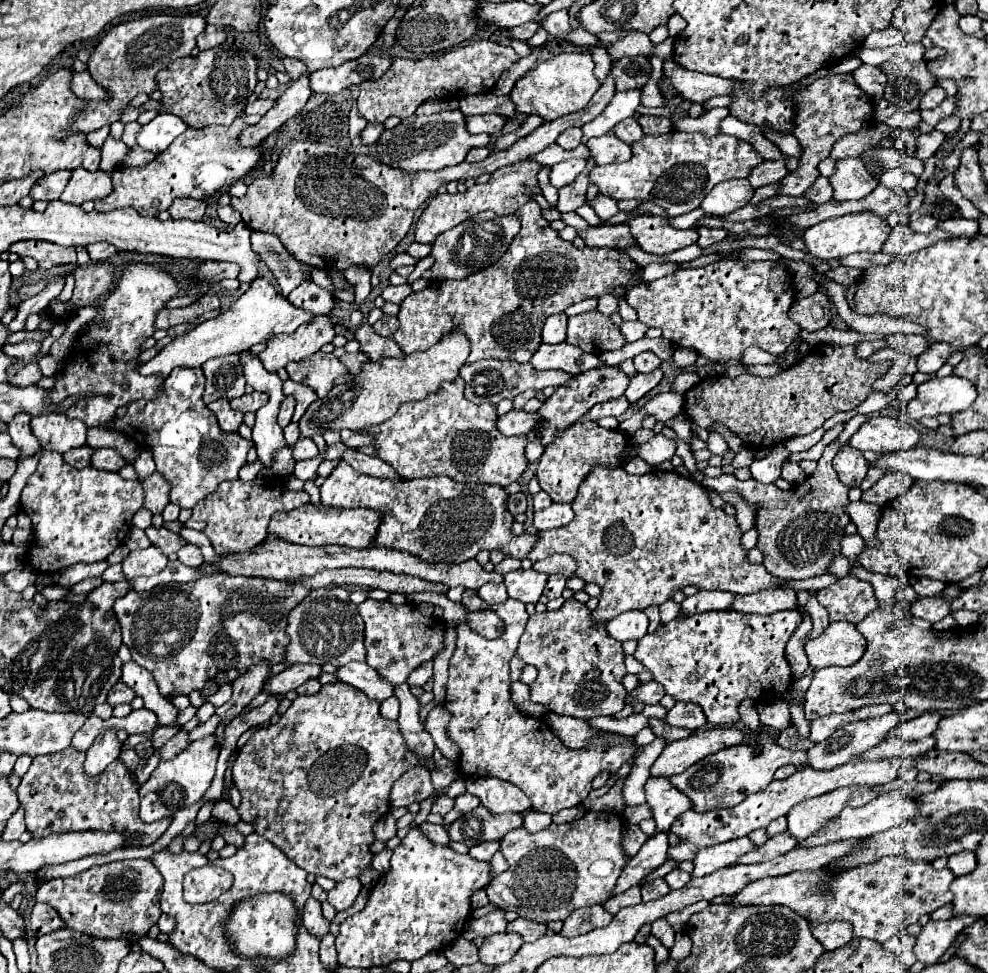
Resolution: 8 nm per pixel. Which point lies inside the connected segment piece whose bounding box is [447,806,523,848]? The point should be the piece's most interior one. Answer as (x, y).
(478, 826)

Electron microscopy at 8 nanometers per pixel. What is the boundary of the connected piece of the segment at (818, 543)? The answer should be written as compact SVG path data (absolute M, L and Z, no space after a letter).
M829 444L825 448L823 456L819 458L817 472L813 476L807 476L803 484L797 484L789 490L779 490L775 484L761 484L753 478L741 482L733 474L721 474L719 478L707 478L705 480L705 486L711 486L721 494L723 492L737 492L747 504L755 506L755 526L753 528L759 534L757 536L757 548L765 556L765 568L777 578L803 580L803 578L813 578L813 576L825 574L825 568L829 568L829 560L833 560L833 556L837 556L837 552L841 552L841 538L845 536L845 526L851 522L849 514L845 512L845 508L849 506L847 492L851 488L839 480L835 468L831 464L839 448L841 448L841 444Z

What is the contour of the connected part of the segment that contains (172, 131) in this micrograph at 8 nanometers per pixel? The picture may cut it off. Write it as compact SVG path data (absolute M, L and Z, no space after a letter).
M163 112L163 114L157 114L149 124L141 128L141 132L137 134L137 144L145 148L145 152L161 154L185 130L187 130L187 124L179 116Z

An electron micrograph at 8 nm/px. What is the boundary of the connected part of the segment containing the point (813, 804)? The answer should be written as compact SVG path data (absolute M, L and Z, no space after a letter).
M839 788L827 792L825 796L817 796L813 800L805 800L793 806L787 814L789 834L801 844L809 836L817 834L821 826L829 820L837 818L839 812L847 806L865 806L875 798L871 788Z

